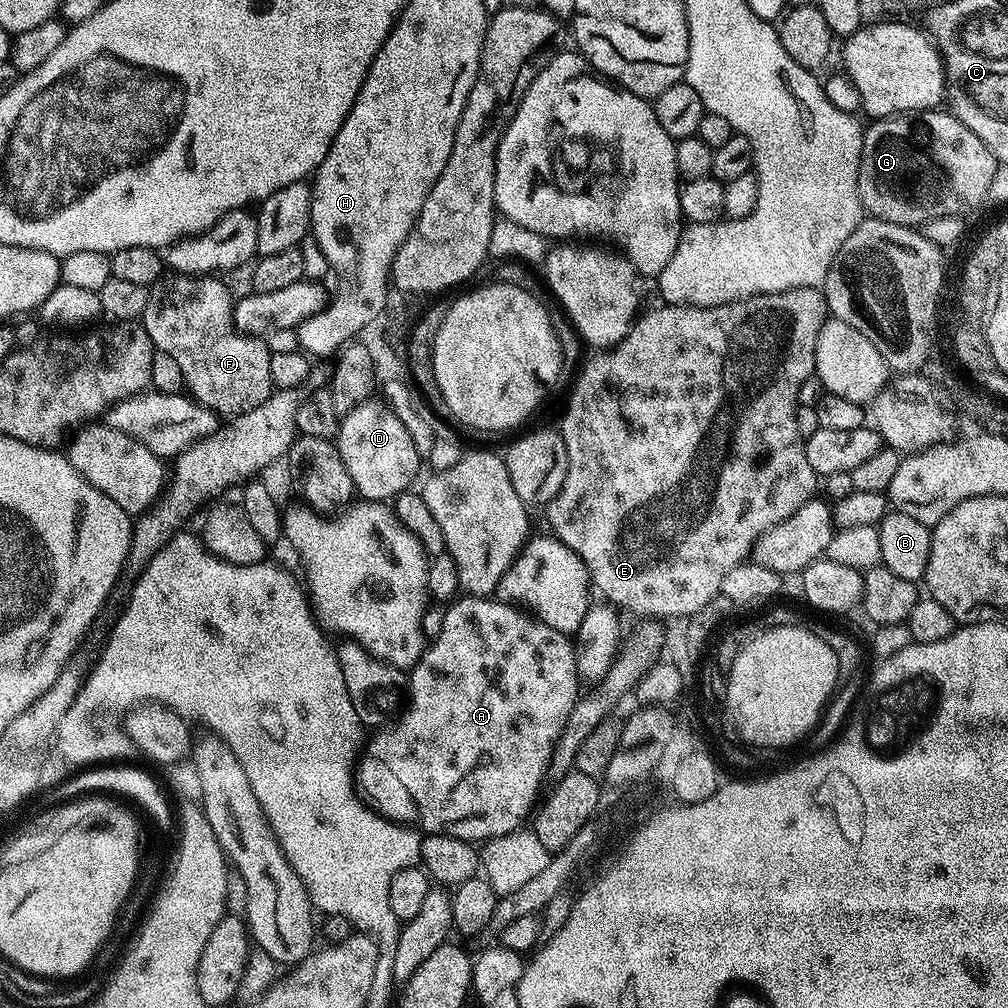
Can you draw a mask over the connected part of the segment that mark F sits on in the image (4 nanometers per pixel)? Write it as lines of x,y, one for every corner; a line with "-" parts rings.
165,274
158,283
148,289
148,301
142,317
146,334
152,340
157,353
165,352
176,363
180,376
184,379
187,391
193,400
212,409
224,418
235,418
262,406
266,398
274,391
270,378
270,358
272,353
268,345
259,336
246,336
237,328
232,317
234,296
228,293
223,279
212,274
186,276
183,274

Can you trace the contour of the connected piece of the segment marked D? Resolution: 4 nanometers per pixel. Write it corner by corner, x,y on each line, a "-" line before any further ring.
380,398
362,402
344,415
334,443
350,474
353,489
365,500
388,502
409,491
420,464
422,468
422,458
414,450
414,442
410,442
410,430
402,426
402,418
394,414
392,405

